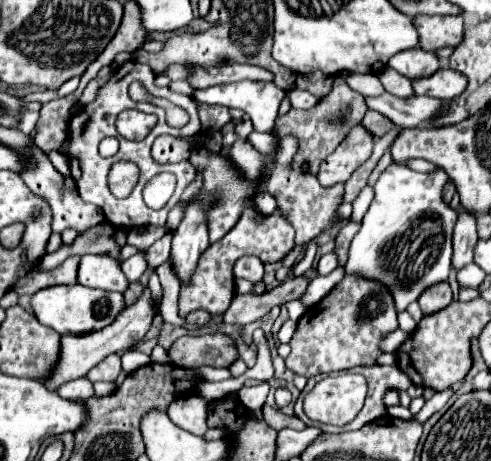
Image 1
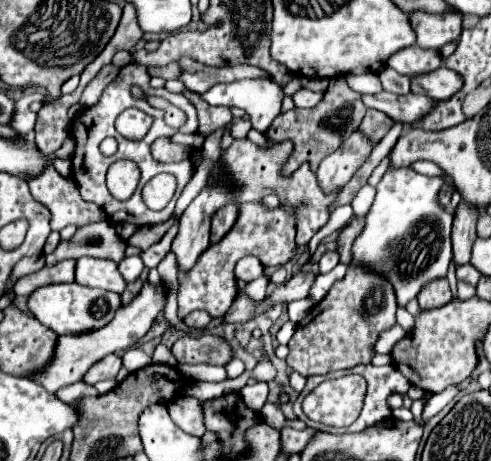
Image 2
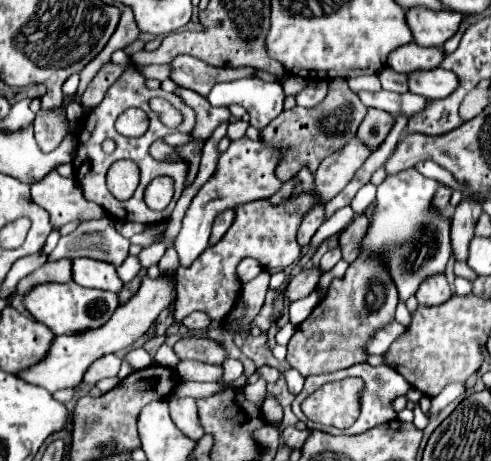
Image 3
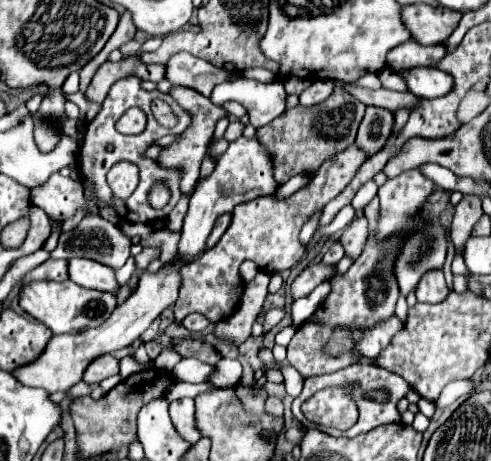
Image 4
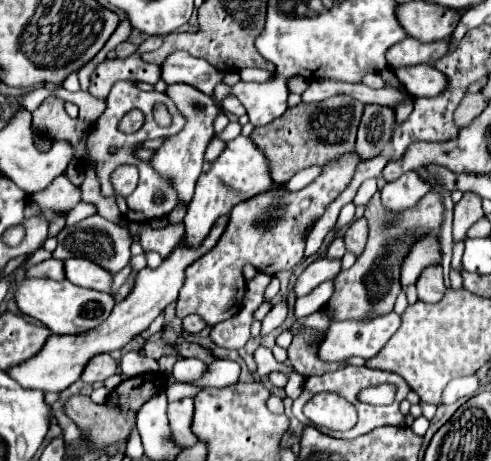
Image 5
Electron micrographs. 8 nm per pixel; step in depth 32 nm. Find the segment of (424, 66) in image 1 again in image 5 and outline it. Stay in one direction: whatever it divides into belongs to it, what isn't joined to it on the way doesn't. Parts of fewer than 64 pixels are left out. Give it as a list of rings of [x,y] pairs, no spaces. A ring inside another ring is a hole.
[[[404,38],[402,42],[388,48],[386,52],[388,66],[398,68],[398,66],[414,66],[414,64],[434,64],[438,58],[448,54],[450,50],[448,40],[450,38],[424,44],[416,38]]]

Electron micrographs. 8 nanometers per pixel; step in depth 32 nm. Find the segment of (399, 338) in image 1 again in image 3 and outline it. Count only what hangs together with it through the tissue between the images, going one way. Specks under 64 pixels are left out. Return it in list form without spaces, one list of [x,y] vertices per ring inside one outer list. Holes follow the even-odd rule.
[[[392,320],[390,324],[386,324],[384,328],[378,328],[378,330],[374,332],[374,336],[366,342],[364,352],[366,352],[368,356],[384,354],[384,352],[390,348],[392,340],[396,340],[396,336],[400,336],[400,332],[404,332],[404,326],[402,326],[400,322],[396,322],[396,320]]]

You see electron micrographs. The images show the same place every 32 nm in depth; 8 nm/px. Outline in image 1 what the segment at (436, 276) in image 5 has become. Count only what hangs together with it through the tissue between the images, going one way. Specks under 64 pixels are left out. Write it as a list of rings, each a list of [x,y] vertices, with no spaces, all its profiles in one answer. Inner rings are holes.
[[[448,282],[432,284],[418,298],[418,304],[420,304],[420,308],[422,308],[424,314],[438,312],[440,308],[446,308],[450,302],[452,302],[452,290],[450,290]]]

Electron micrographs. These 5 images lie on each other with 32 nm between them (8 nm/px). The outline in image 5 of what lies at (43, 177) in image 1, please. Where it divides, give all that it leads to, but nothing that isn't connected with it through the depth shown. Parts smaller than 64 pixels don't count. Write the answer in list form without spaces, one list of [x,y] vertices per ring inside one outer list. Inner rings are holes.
[[[58,176],[40,196],[32,196],[42,210],[54,210],[54,212],[70,212],[82,198],[80,188],[72,188],[70,180],[64,176]]]

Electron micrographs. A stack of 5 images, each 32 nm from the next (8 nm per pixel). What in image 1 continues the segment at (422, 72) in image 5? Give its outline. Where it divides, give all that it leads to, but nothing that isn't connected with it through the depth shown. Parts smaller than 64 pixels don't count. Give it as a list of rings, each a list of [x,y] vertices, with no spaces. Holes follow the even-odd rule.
[[[436,70],[432,76],[412,80],[412,88],[414,88],[414,94],[448,102],[454,96],[464,92],[466,80],[456,70]]]

